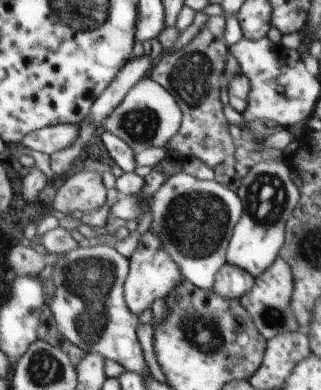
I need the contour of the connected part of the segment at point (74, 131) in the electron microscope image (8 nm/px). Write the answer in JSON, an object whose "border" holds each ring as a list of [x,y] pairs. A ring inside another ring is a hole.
{"border":[[[57,124],[28,133],[20,143],[33,151],[51,155],[56,151],[71,147],[79,135],[79,124]]]}

